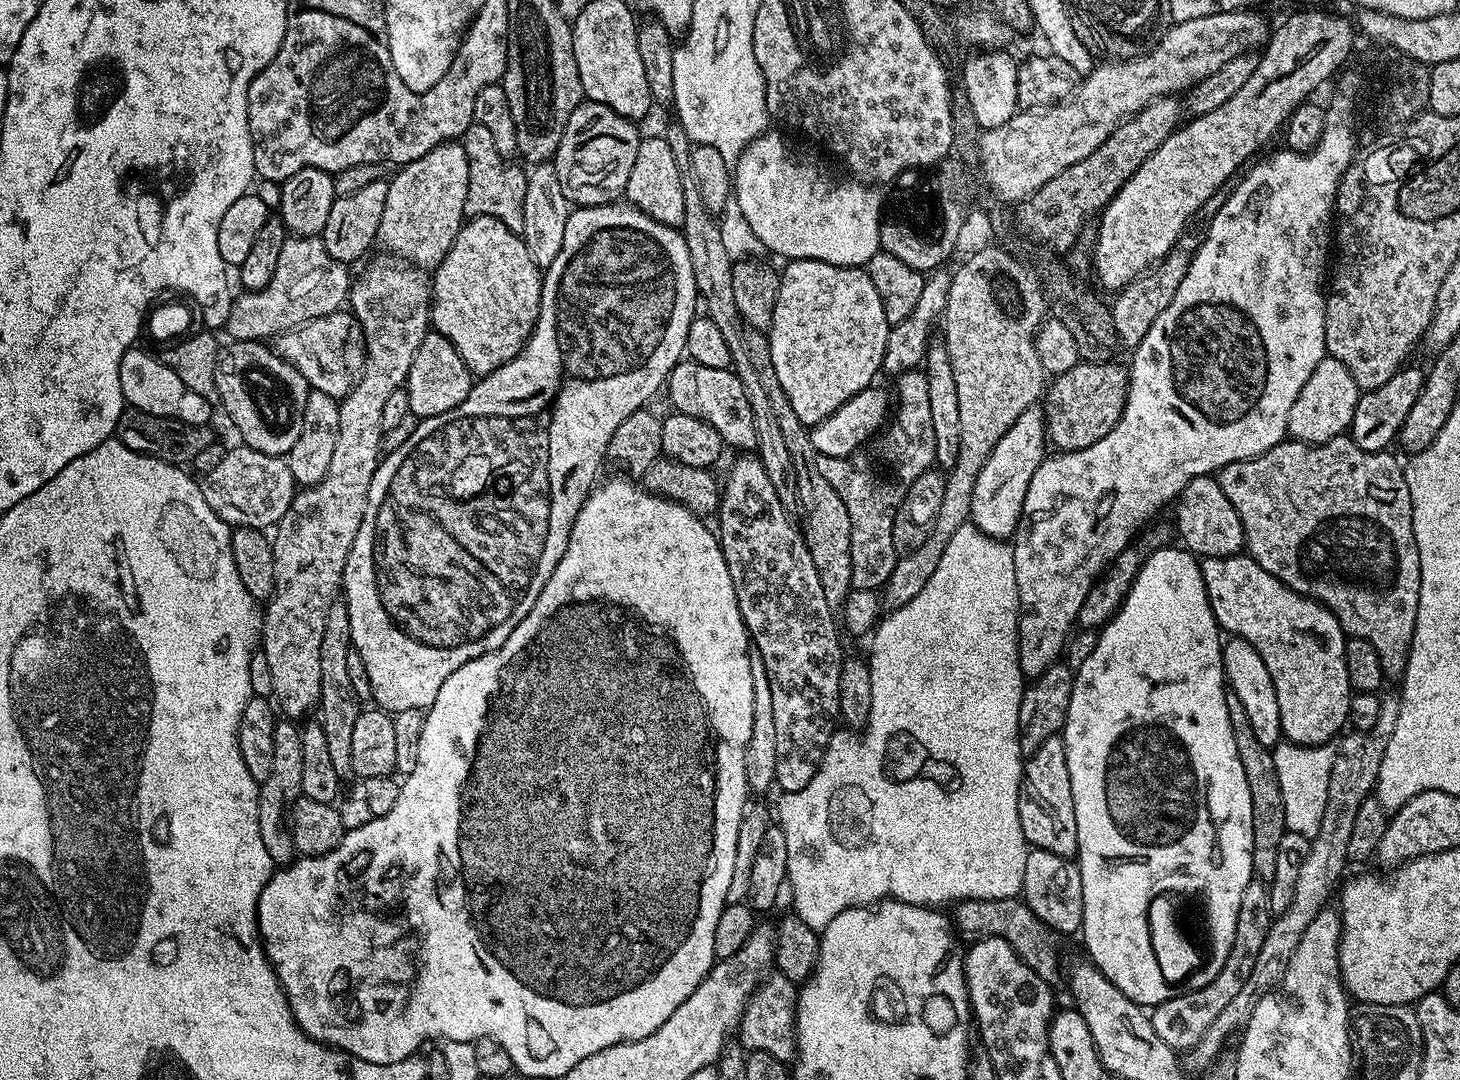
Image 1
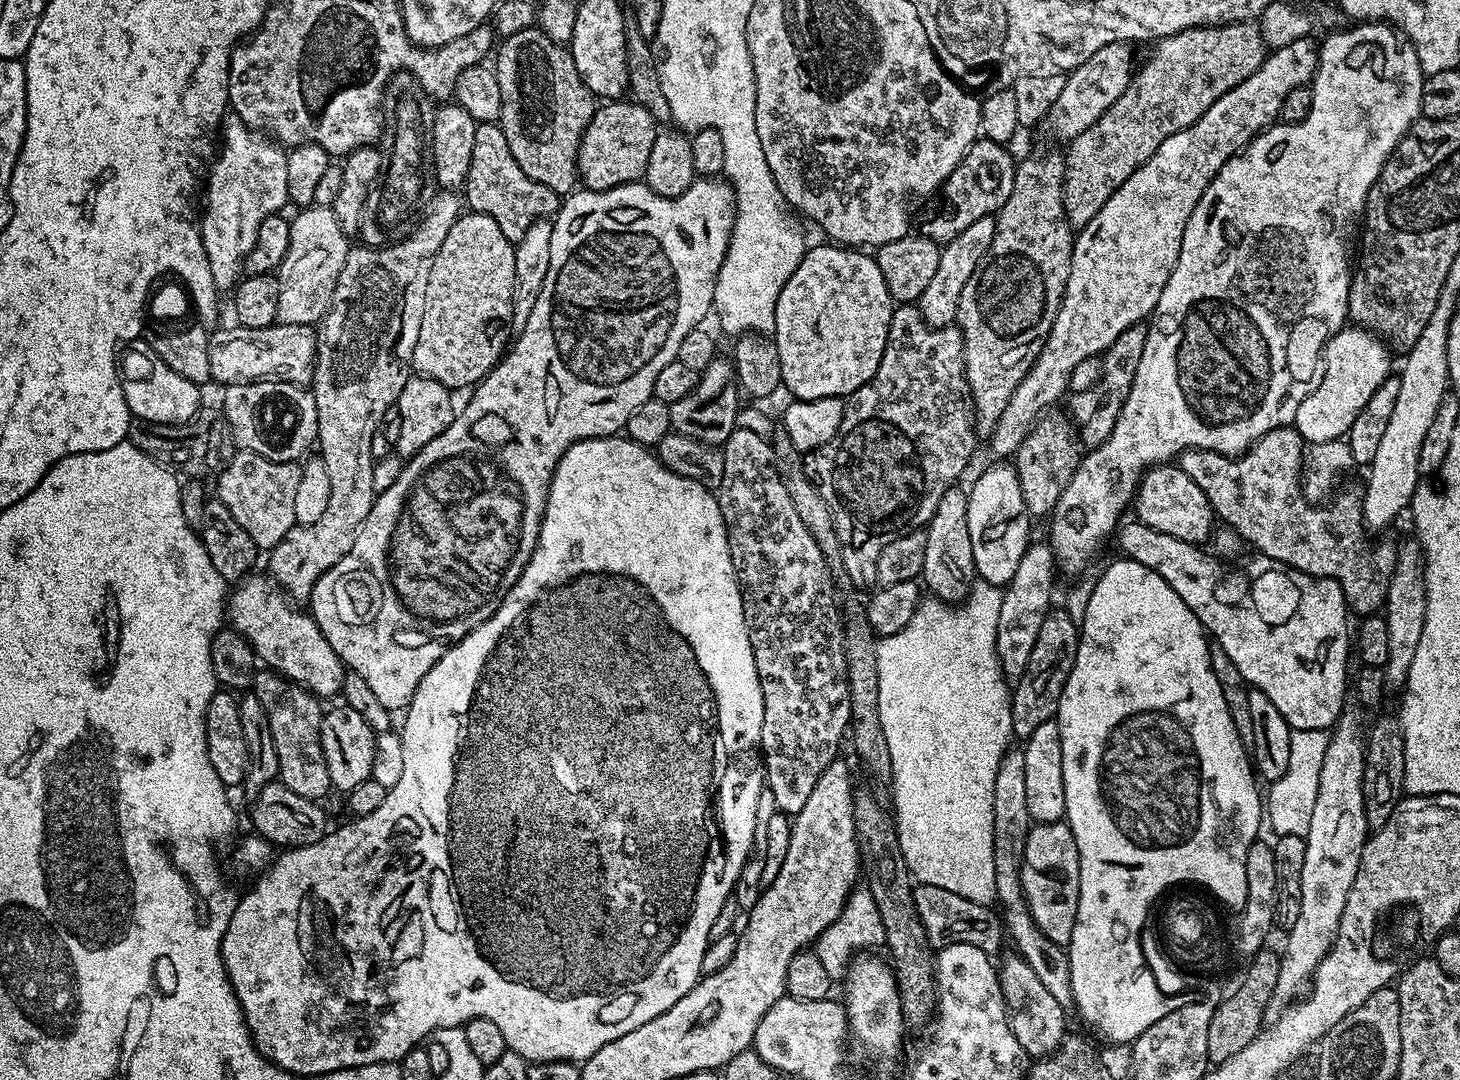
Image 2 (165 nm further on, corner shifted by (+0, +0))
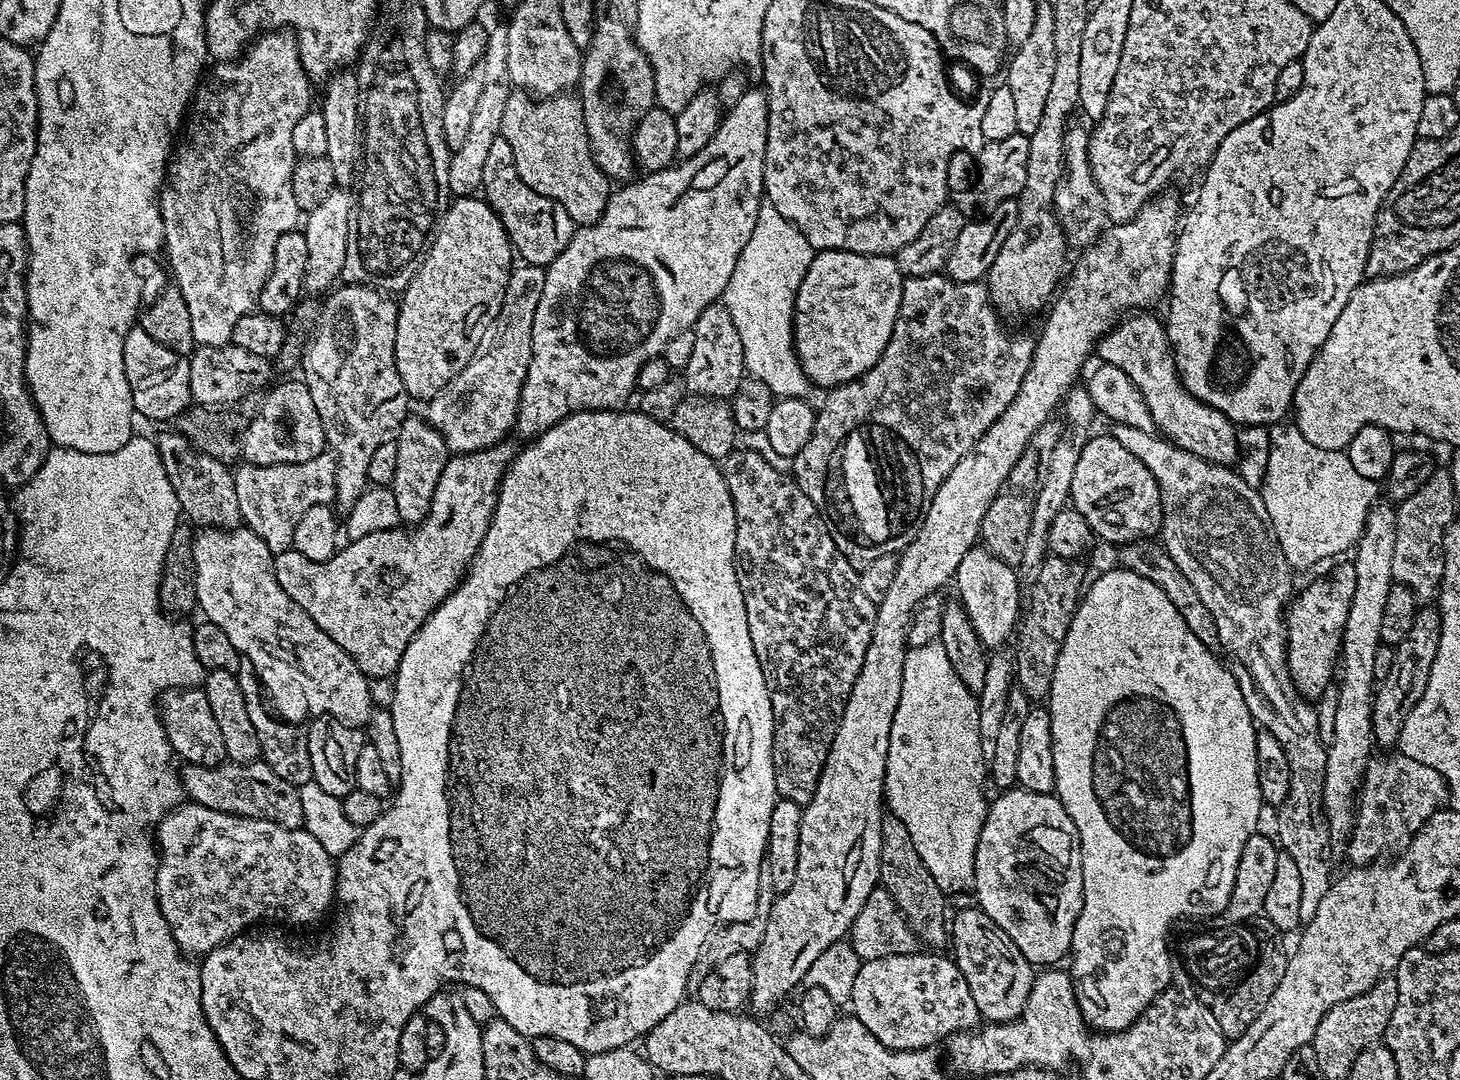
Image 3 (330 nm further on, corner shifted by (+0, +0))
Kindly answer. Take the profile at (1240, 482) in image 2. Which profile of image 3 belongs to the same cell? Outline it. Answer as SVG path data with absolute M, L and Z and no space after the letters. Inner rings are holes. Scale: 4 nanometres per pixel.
M1134 312L1123 317L1100 340L1098 356L1110 366L1118 366L1134 386L1146 398L1146 410L1150 410L1155 431L1165 440L1194 454L1211 464L1235 465L1240 456L1240 440L1236 437L1237 425L1209 404L1203 404L1186 390L1176 369L1176 358L1172 355L1172 344L1168 341L1165 323L1150 312Z

